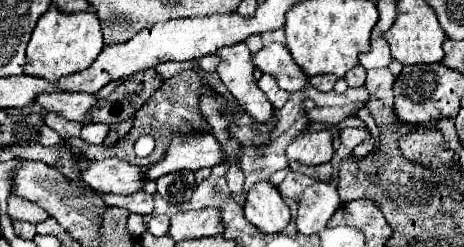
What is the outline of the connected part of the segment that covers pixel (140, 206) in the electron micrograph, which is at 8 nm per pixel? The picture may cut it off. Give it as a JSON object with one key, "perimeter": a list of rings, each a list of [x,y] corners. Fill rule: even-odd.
{"perimeter":[[[144,190],[130,194],[130,196],[114,196],[114,194],[112,196],[100,194],[100,196],[104,198],[104,202],[108,206],[122,206],[122,208],[134,212],[134,214],[146,216],[146,214],[152,214],[152,210],[154,210],[154,198],[152,198],[152,194],[148,194]]]}

